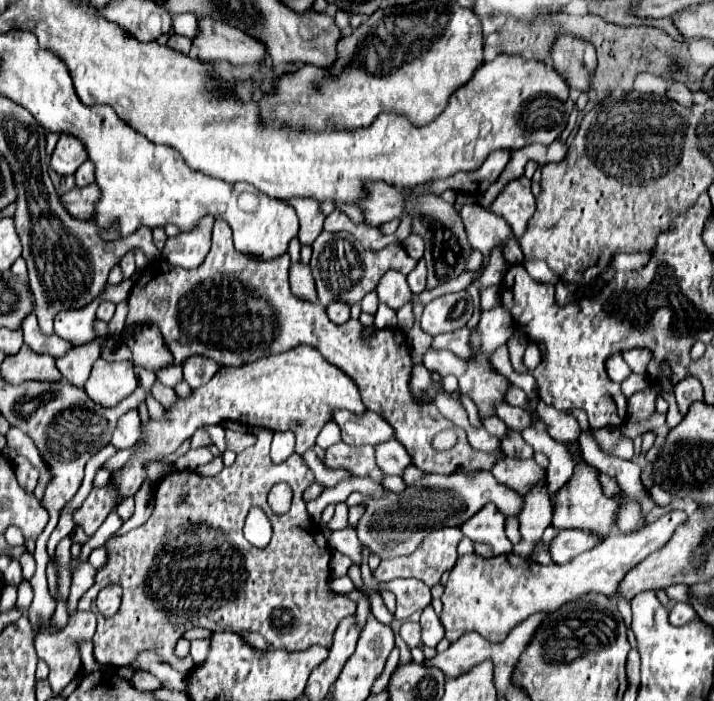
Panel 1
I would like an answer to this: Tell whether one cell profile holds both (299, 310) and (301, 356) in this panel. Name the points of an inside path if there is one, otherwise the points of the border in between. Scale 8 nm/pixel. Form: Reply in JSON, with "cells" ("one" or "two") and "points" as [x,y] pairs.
{"cells":"two","points":[[262,357],[281,354],[285,351],[293,350],[293,347],[300,346],[300,344],[305,344],[317,349],[329,363],[339,367],[339,369]]}

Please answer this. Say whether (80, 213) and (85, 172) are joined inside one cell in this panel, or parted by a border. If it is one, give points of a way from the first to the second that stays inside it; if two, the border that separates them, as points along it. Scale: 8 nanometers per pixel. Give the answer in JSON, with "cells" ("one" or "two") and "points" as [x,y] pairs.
{"cells":"two","points":[[76,186],[89,186],[91,183],[95,182]]}

